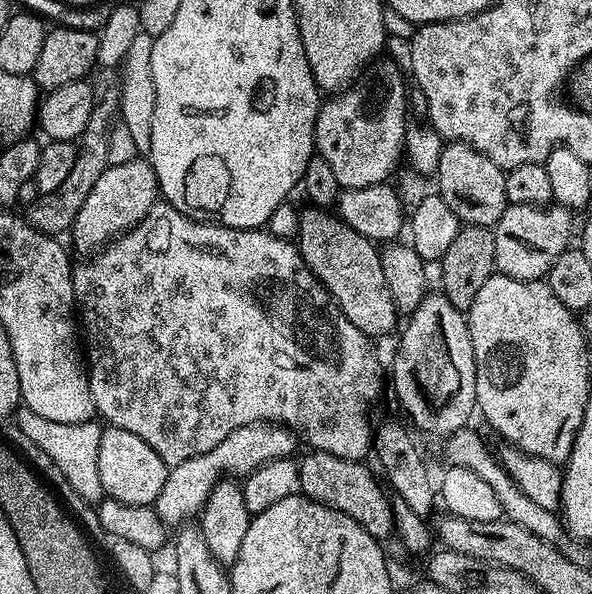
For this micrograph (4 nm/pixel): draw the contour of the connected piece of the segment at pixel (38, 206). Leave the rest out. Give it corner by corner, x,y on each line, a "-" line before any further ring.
112,86
104,93
101,91
90,114
90,122
86,122
86,130
79,138
74,167
69,176
62,182
62,186
58,186
58,190
37,195
36,201
27,205
26,218
35,228
54,237
59,237
60,232
67,233
71,229
78,218
78,210
82,210
82,202
86,202
86,197
94,190
94,182
98,182
98,178
102,178
102,174
108,168
110,138
113,128
117,127
119,115
119,87

